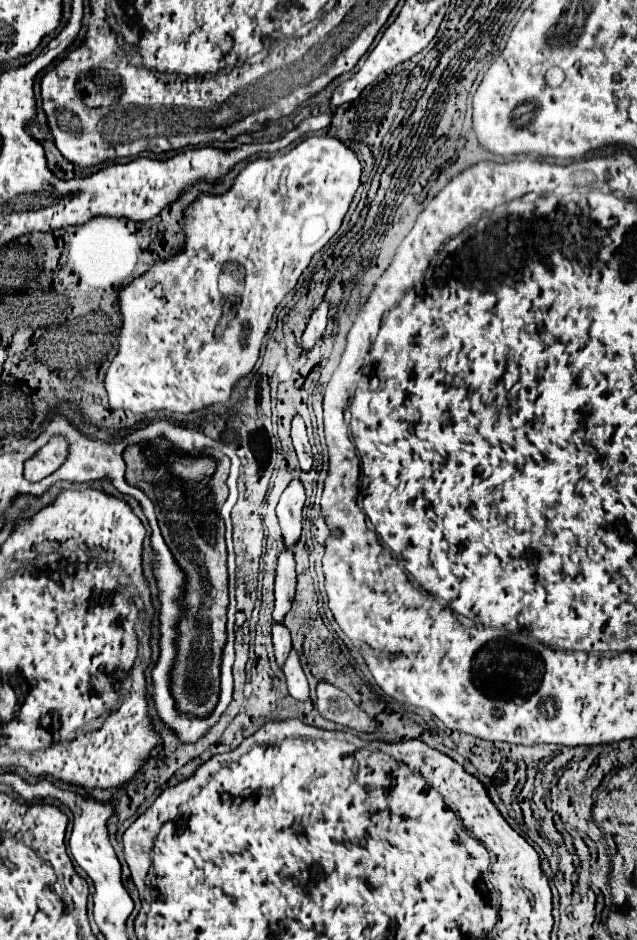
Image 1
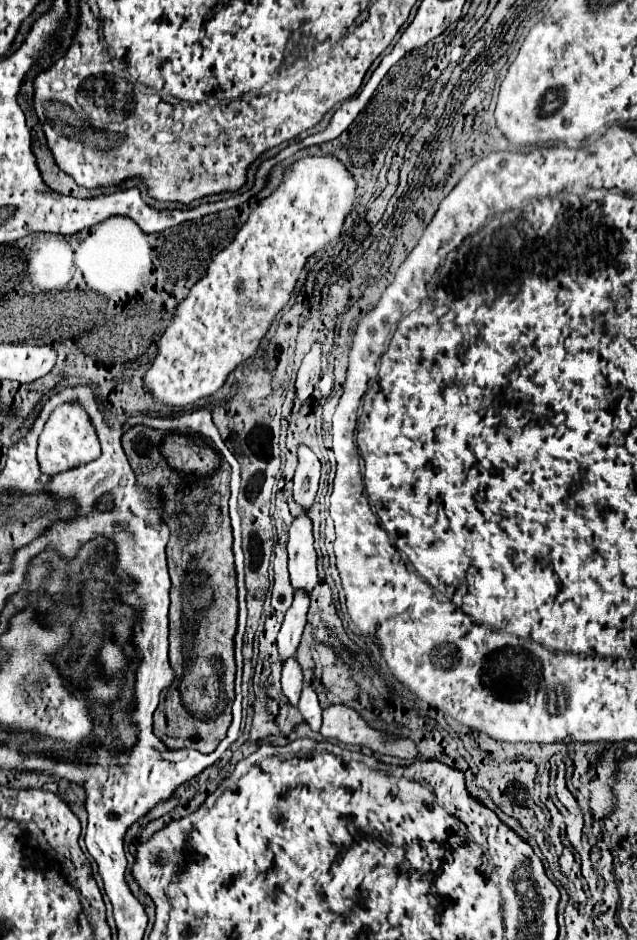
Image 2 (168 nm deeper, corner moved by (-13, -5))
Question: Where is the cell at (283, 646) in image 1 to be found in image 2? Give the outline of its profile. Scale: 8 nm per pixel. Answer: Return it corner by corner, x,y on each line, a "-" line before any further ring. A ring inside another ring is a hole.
290,659
284,663
282,669
282,693
288,699
288,703
296,707
300,699
300,691
302,691
302,669
296,659

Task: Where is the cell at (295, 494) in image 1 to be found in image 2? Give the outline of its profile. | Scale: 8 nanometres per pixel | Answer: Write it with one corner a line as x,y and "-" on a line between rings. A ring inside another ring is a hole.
302,513
294,519
290,527
290,539
286,543
288,551
288,573
290,583
296,591
304,591
306,595
318,585
318,571
316,571
316,551
312,539
312,521

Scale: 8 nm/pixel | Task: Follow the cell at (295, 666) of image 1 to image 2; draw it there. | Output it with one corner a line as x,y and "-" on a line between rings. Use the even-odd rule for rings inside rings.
308,685
302,689
298,711
302,713
304,721
310,725
312,731
320,731
320,725
322,725
322,707
318,703
316,693

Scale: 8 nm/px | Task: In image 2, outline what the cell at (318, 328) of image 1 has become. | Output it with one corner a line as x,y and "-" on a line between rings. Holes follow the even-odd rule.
314,345
312,351
304,357
302,367
298,371
294,401
298,401
300,405
306,403
314,391
314,385
318,383
318,377
320,377
320,345

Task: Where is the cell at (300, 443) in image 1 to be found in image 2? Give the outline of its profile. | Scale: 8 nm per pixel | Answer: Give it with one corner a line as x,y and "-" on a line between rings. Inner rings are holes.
302,445
298,449
298,467
294,473
292,497
306,511
314,503
314,497
318,491
318,481
320,481
320,461
308,447

